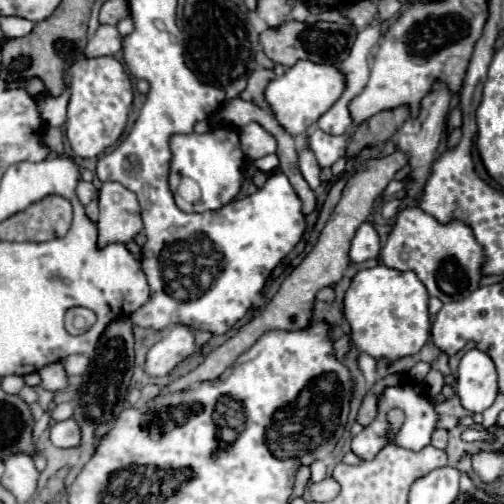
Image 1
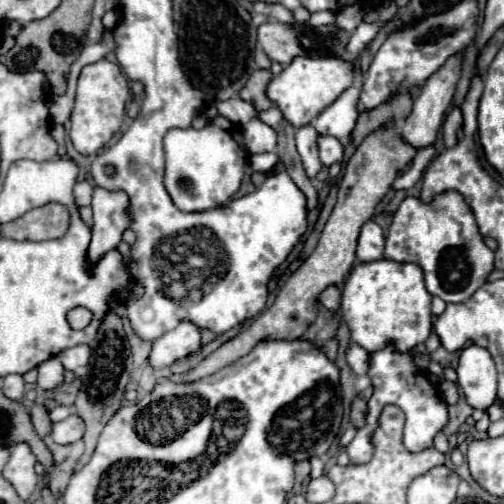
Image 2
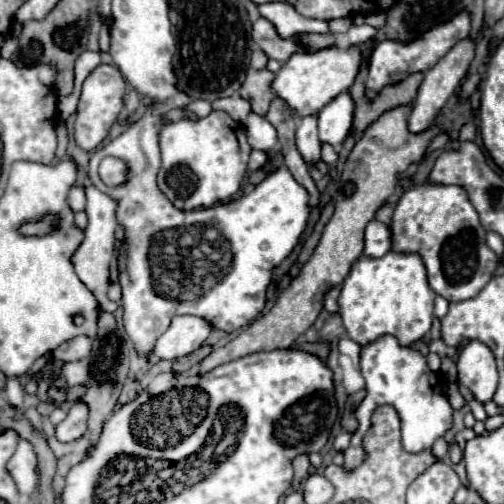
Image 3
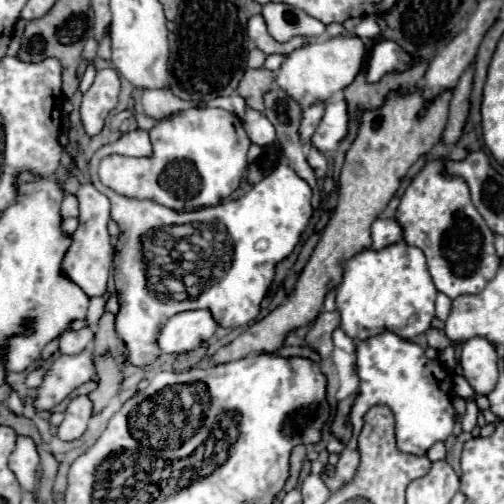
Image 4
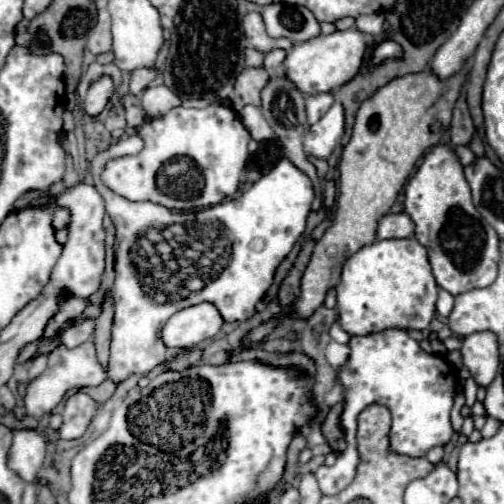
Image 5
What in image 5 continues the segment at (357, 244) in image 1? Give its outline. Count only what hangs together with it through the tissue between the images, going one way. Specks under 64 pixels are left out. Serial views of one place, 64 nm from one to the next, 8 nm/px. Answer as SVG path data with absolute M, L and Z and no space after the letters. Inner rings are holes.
M400 212L400 214L386 214L380 222L378 222L378 230L376 230L376 238L378 240L388 240L388 238L410 238L414 232L414 224L408 218L408 214Z

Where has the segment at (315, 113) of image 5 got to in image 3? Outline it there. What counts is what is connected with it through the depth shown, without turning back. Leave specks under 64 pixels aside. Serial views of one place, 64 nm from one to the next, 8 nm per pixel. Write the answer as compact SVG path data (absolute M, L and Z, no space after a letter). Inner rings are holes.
M306 116L298 122L296 128L296 146L308 166L316 166L320 162L320 140L316 128L316 116Z

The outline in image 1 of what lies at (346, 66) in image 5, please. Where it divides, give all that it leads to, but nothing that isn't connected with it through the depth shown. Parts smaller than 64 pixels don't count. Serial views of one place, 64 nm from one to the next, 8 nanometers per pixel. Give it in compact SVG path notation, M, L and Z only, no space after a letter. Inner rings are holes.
M308 60L296 62L282 76L274 78L266 88L266 102L278 124L292 136L306 134L308 126L318 122L318 118L340 98L344 90L344 76L338 68L330 64L312 64Z

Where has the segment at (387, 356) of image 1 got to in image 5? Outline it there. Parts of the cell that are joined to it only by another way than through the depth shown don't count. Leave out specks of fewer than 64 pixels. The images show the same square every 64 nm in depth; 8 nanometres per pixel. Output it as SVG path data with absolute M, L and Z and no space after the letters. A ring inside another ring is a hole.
M412 238L376 240L350 256L342 268L338 292L338 322L350 336L366 336L386 328L424 330L434 318L438 286L426 258L426 248Z

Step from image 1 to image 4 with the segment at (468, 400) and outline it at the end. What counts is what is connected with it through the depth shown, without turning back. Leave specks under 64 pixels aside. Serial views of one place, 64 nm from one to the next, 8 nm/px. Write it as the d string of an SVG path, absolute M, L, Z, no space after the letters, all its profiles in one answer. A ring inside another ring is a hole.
M472 338L464 342L460 356L462 376L478 396L488 396L498 382L496 350L486 338Z

